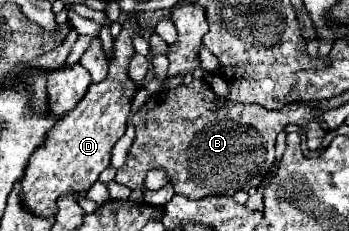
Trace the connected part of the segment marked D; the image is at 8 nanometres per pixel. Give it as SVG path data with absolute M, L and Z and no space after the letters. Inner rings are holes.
M129 17L123 23L119 37L113 39L113 55L109 57L109 73L103 81L89 85L85 97L77 103L67 117L61 117L57 125L45 137L45 145L33 153L29 159L29 169L21 181L21 201L23 205L41 215L55 213L55 201L67 191L87 191L109 167L113 145L125 135L127 117L131 113L133 95L137 85L129 77L127 69L135 55L133 35L141 35L141 23L137 17Z

